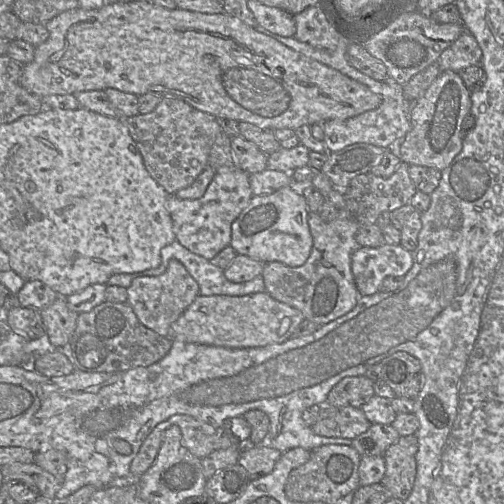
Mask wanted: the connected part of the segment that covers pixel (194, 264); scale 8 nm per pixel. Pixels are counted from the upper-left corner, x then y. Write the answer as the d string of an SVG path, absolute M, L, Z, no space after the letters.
M177 240L163 247L160 251L160 255L161 255L161 263L158 267L151 268L143 272L114 274L108 280L106 285L107 286L116 285L116 286L121 286L127 289L135 278L145 277L145 276L159 276L163 274L167 269L169 261L171 259L177 259L185 266L189 274L197 281L199 285L199 295L202 295L202 296L213 296L213 295L245 296L248 294L254 294L254 293L266 291L265 283L264 283L264 279L262 275L257 276L254 279L247 281L247 282L233 283L225 277L224 270L213 265L210 262L210 260L206 260L202 256L192 253L187 248L182 246Z

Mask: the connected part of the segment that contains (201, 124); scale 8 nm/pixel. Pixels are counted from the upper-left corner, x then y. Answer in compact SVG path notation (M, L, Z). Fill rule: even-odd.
M162 97L157 107L146 114L123 118L132 139L141 153L146 170L168 194L190 186L208 164L208 155L217 135L221 132L218 119L199 111L177 98Z

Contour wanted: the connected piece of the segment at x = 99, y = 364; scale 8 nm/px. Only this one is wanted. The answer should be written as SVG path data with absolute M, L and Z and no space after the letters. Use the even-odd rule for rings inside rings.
M103 302L89 312L78 314L76 328L69 343L62 349L75 369L85 372L118 372L147 367L164 358L172 347L168 336L161 336L144 326L128 303Z

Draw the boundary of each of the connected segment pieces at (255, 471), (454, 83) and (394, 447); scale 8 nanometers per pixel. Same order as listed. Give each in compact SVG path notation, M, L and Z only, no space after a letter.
M252 445L242 449L238 463L253 480L271 473L281 455L282 452L270 446Z
M442 71L425 93L411 107L411 129L400 145L400 159L410 165L432 167L440 171L448 167L463 148L467 133L463 130L465 118L471 113L471 91L466 87L459 72Z
M400 436L385 452L385 475L381 481L391 498L405 501L412 492L416 478L418 437Z

